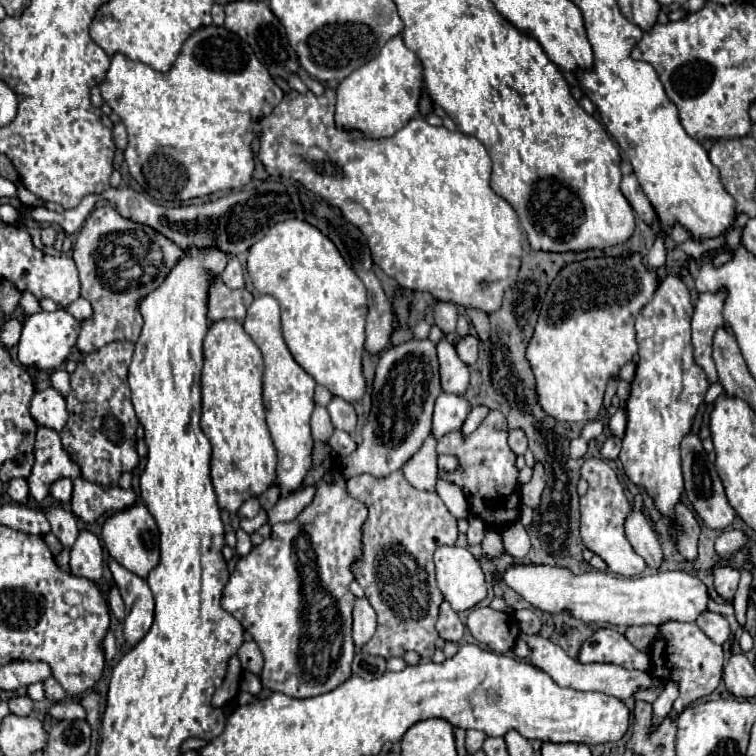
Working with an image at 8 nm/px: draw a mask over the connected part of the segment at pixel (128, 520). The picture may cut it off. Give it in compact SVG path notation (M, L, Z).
M143 504L109 516L103 524L103 542L111 558L115 558L123 568L141 578L147 578L147 572L151 572L151 568L159 564L159 528L155 524L155 518Z

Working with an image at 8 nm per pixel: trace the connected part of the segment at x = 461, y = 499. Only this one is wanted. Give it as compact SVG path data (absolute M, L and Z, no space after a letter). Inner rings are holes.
M439 478L437 482L437 494L441 496L441 500L445 502L445 506L449 508L449 512L459 520L459 518L469 518L469 506L465 496L461 494L461 490L455 484L445 482L443 478Z

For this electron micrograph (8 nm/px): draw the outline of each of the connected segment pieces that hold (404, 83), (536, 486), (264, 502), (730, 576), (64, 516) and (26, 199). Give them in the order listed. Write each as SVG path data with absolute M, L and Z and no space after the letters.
M395 36L381 48L377 58L339 82L335 122L349 132L359 130L365 138L389 138L417 114L421 84L423 68L419 58L403 44L401 36Z
M537 462L533 466L533 478L529 480L529 484L521 486L521 502L529 508L537 508L539 500L541 500L541 492L545 488L545 476L543 476L543 466Z
M277 485L271 486L259 497L260 505L266 511L270 510L280 499L280 488Z
M715 566L713 576L715 576L715 590L723 598L731 600L739 584L739 570L733 566Z
M49 506L43 508L47 520L53 524L51 532L59 538L59 542L63 544L63 548L71 548L79 536L79 528L77 528L77 518L73 512L67 512L59 506Z
M17 186L17 194L19 194L19 200L21 200L27 208L29 208L29 206L43 206L43 204L45 204L39 196L31 194L25 186Z

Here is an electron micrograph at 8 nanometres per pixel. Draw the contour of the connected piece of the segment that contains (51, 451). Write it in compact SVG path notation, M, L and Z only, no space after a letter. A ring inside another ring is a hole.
M37 428L37 440L35 440L35 464L27 478L31 496L41 502L55 480L59 478L79 478L79 466L67 456L59 432L51 428Z

